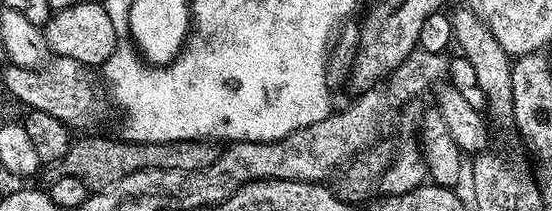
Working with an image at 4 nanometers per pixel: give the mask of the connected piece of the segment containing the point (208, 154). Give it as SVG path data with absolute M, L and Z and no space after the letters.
M92 135L89 139L77 138L62 157L58 165L59 174L78 177L89 192L95 193L114 185L114 181L122 181L122 177L130 177L130 173L162 169L163 171L201 171L215 161L217 148L211 142L178 141L177 143L149 143L147 141L123 141L115 143L112 139L103 139L100 135Z

